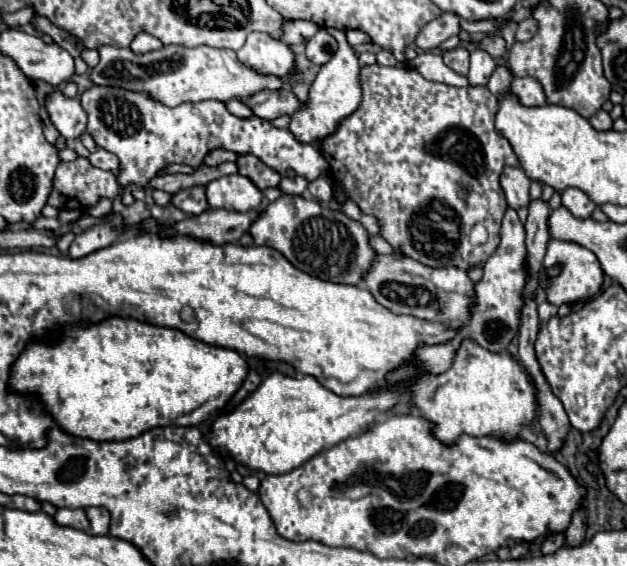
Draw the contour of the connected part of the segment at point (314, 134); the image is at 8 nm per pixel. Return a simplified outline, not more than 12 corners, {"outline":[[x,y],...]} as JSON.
{"outline":[[344,31],[310,97],[292,115],[300,143],[316,143],[360,105],[360,67]]}

